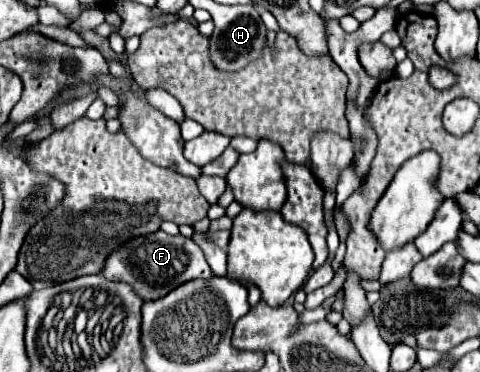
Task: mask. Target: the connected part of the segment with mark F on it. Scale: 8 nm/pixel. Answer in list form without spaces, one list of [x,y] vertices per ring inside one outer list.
[[[158,230],[154,234],[146,234],[142,238],[132,238],[118,246],[110,258],[106,258],[106,266],[102,268],[102,276],[118,282],[126,282],[132,290],[144,300],[158,300],[164,298],[168,292],[178,288],[184,282],[202,278],[208,280],[212,270],[204,258],[204,252],[190,240],[180,234],[168,236],[166,232]]]

